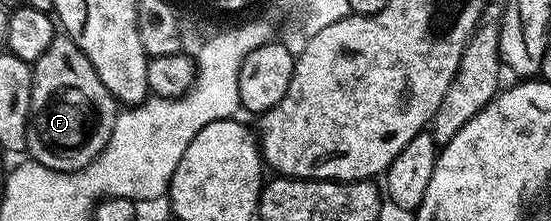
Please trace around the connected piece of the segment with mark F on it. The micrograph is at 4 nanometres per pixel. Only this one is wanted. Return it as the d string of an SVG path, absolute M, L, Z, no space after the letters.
M65 33L55 34L54 40L32 64L34 80L30 98L30 123L26 127L26 151L35 163L57 171L79 171L87 167L108 145L114 132L120 104L96 73L92 61Z

